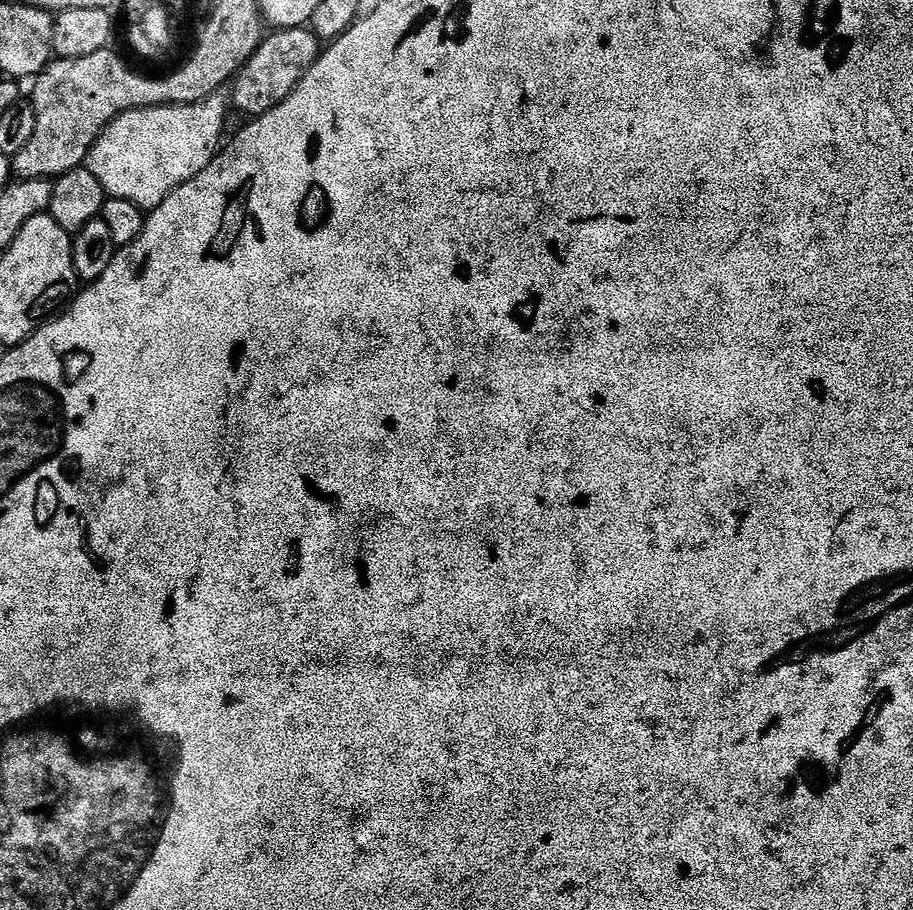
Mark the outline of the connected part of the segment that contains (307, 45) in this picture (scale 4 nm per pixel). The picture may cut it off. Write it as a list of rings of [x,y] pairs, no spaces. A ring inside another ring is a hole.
[[[311,27],[281,28],[265,35],[264,41],[249,60],[242,65],[230,84],[230,104],[233,109],[245,112],[245,117],[255,118],[274,110],[274,106],[281,104],[302,82],[302,78],[314,66],[322,51],[321,41],[317,40]]]

